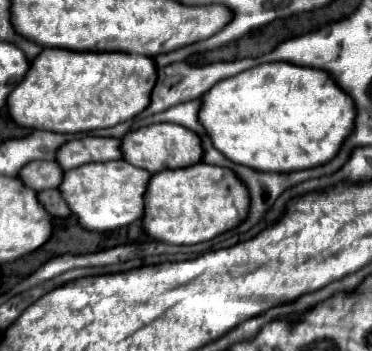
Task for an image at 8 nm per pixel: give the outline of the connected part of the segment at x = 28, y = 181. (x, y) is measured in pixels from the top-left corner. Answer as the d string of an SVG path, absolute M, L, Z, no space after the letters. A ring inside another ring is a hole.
M29 162L25 164L25 168L21 168L19 180L23 180L23 184L27 188L33 190L49 190L49 188L57 188L61 178L63 178L63 170L57 166L57 162Z

